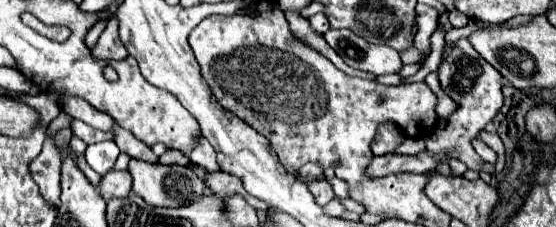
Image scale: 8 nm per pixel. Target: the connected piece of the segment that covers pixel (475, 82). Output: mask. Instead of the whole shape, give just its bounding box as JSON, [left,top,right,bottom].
[424,39,502,171]

